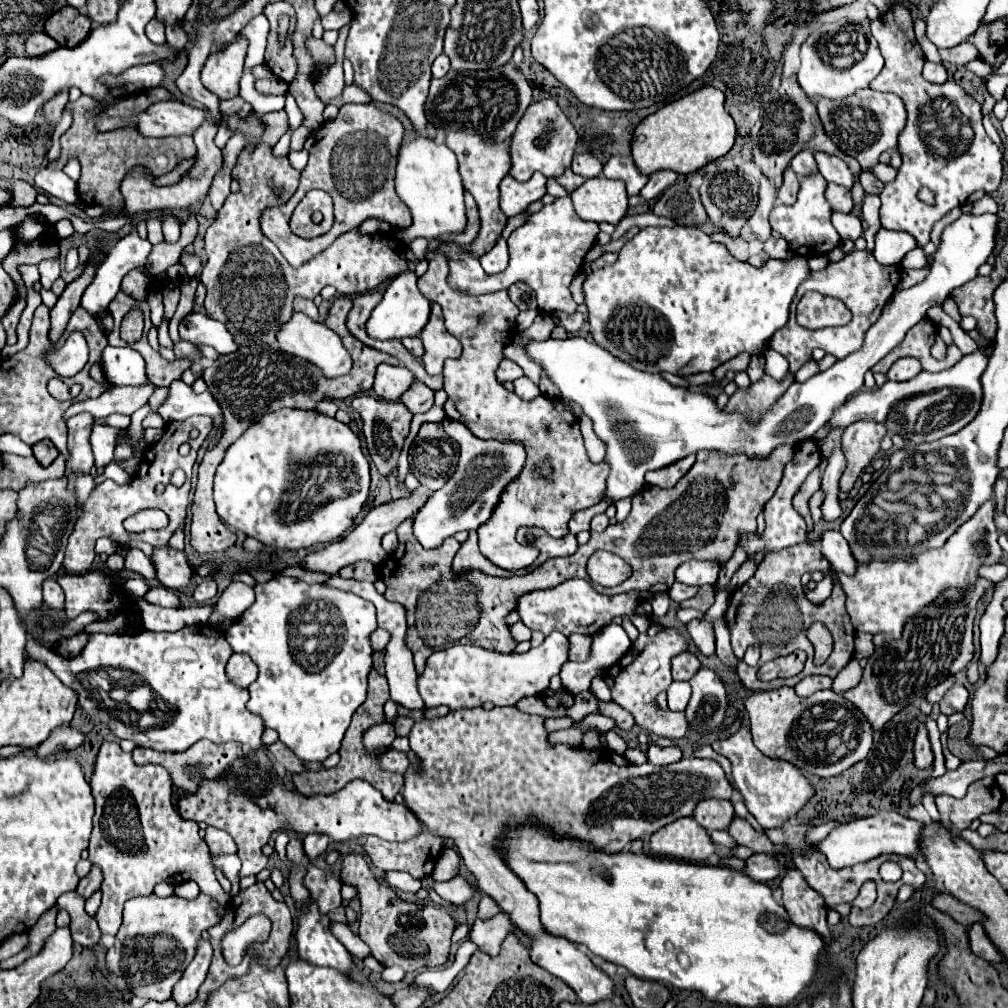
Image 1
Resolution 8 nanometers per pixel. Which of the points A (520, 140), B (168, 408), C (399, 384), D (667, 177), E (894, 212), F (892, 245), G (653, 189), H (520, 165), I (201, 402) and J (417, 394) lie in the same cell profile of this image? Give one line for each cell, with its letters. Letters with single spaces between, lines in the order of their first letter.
A H
B I
C
D G
E
F
J

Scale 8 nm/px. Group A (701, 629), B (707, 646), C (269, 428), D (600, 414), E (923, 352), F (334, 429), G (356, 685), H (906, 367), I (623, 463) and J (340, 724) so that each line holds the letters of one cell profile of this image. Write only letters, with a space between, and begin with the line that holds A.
A B
C F
D I
E
G J
H

